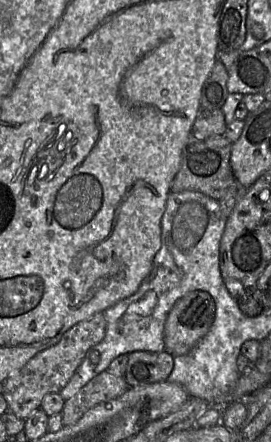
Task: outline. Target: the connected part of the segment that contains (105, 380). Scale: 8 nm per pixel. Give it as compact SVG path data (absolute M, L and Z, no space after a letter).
M107 371L101 372L65 401L61 411L62 425L77 423L88 410L120 397L128 388L130 387L124 377L115 376Z

